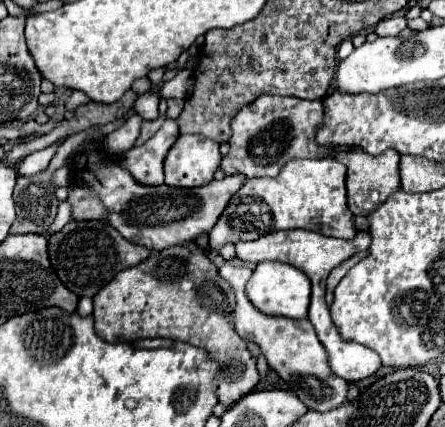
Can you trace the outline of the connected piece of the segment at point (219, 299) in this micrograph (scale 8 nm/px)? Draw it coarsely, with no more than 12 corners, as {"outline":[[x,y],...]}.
{"outline":[[195,241],[151,253],[93,297],[109,343],[205,349],[215,393],[259,381],[235,293]]}

